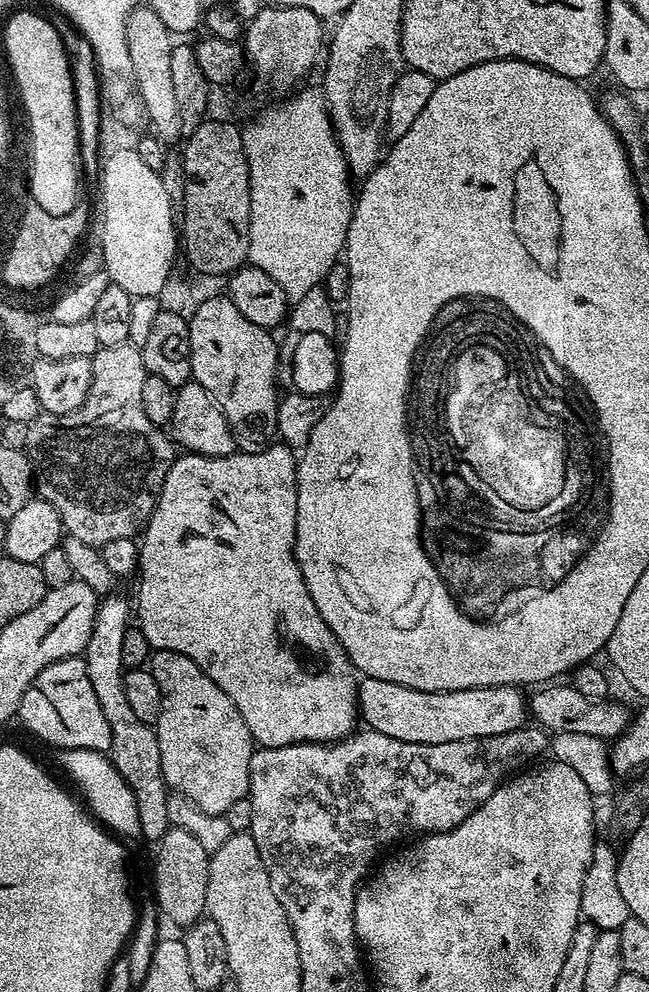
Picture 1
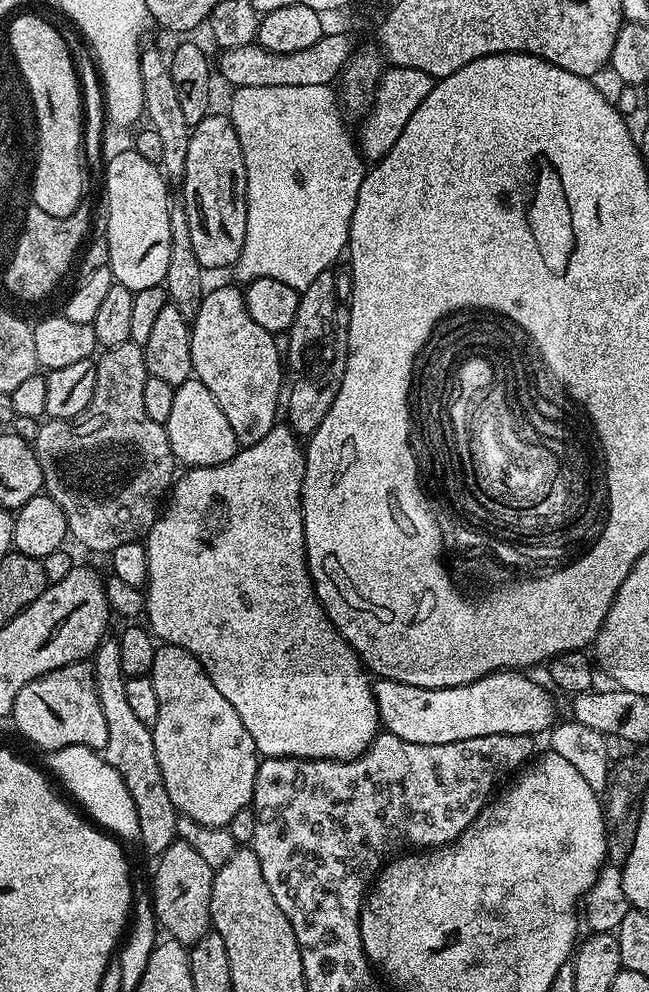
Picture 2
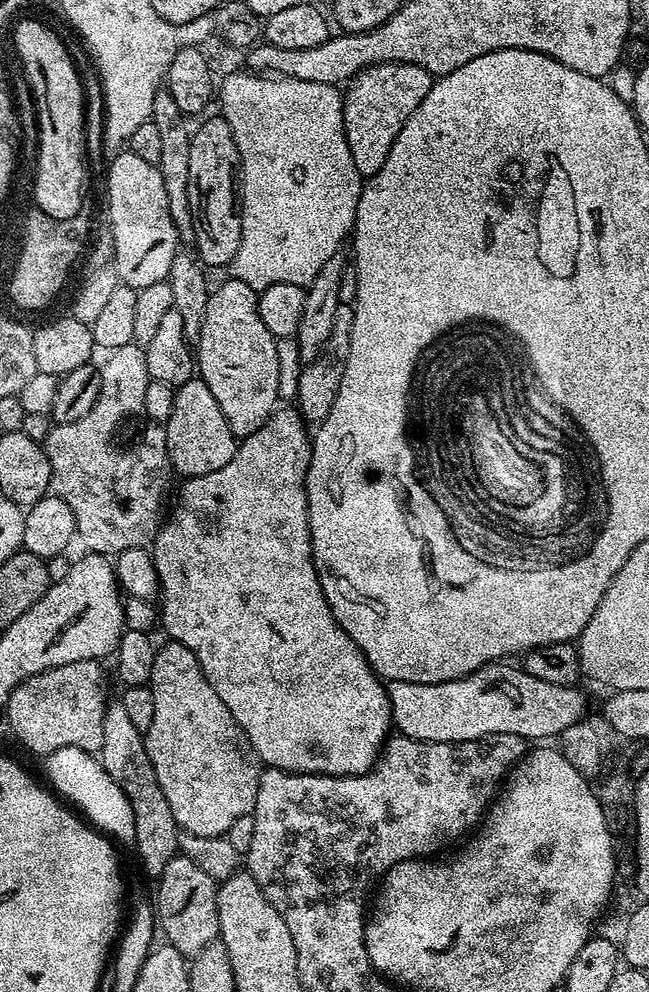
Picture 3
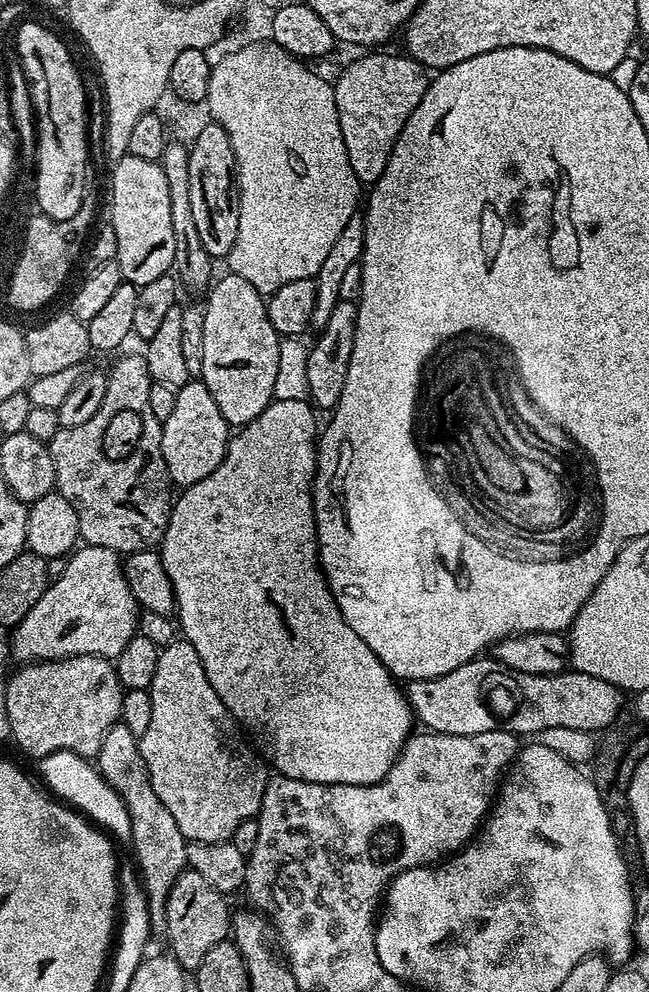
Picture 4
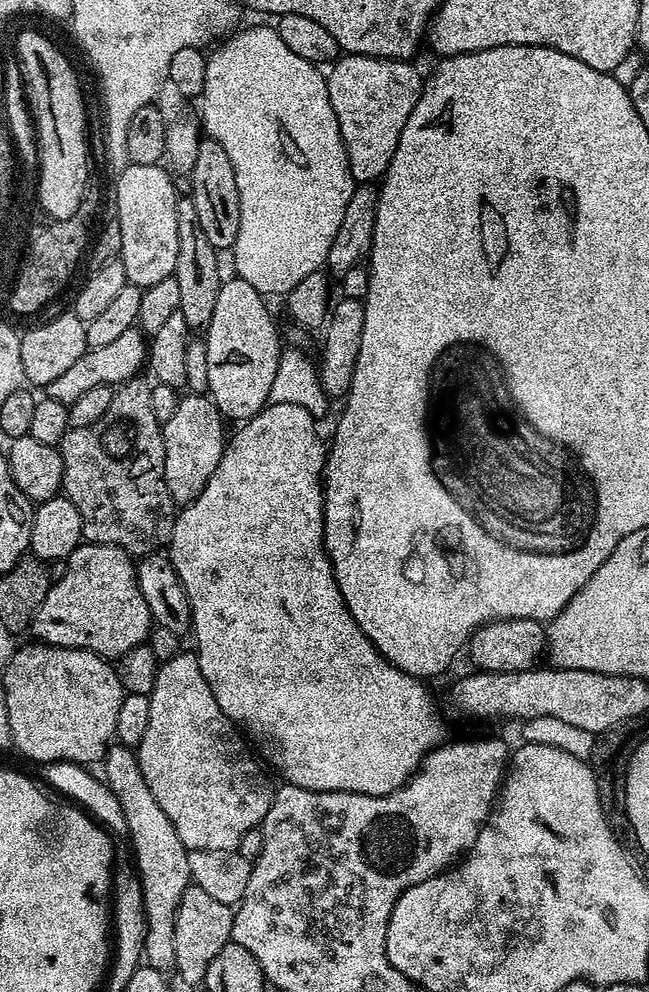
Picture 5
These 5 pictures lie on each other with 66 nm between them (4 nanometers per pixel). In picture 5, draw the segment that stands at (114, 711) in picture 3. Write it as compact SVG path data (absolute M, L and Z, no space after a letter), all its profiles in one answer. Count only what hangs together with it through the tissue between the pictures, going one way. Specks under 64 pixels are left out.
M116 742L109 747L102 761L102 779L110 791L117 796L126 820L126 836L132 839L130 851L135 861L135 869L140 875L142 898L145 899L146 932L143 959L147 967L157 968L168 974L176 967L174 958L174 922L182 894L192 884L189 849L184 847L174 822L166 818L166 810L158 806L146 778L142 778L140 763L135 751Z

